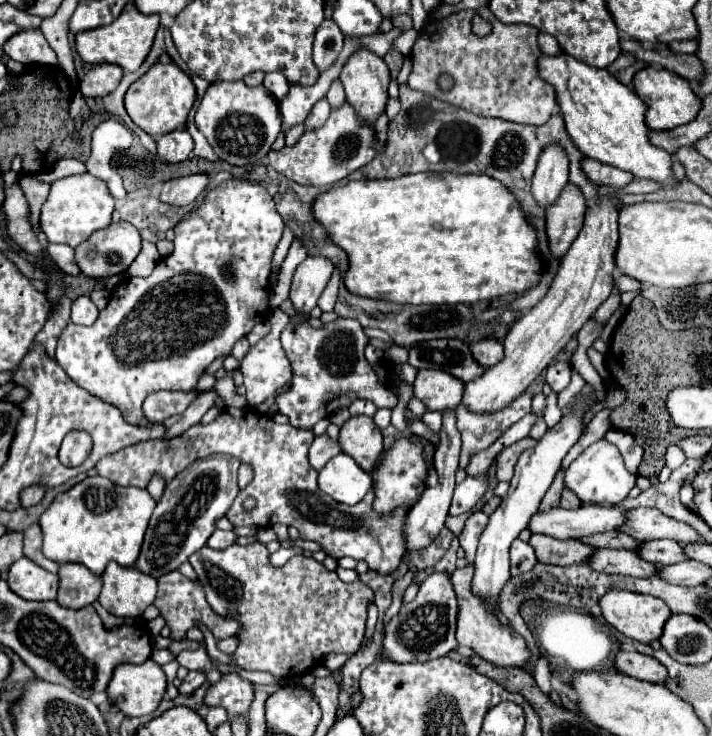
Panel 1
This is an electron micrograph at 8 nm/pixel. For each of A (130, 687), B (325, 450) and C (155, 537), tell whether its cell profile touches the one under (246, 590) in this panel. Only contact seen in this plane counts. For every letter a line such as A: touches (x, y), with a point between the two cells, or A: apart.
A: apart
B: apart
C: touches (196, 551)

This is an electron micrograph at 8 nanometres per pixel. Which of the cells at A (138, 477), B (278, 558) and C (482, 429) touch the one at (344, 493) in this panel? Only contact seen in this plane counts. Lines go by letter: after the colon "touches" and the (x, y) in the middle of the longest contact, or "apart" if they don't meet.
A: touches (333, 498)
B: apart
C: apart

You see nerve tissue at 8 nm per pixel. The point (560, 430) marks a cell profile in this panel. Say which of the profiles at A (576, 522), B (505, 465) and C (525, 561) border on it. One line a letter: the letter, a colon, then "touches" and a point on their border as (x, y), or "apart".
A: touches (531, 517)
B: touches (519, 458)
C: touches (509, 558)

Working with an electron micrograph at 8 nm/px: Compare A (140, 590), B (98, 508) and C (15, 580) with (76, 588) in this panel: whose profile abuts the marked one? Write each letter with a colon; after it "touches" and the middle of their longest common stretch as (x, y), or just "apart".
A: touches (101, 586)
B: touches (83, 565)
C: touches (58, 586)

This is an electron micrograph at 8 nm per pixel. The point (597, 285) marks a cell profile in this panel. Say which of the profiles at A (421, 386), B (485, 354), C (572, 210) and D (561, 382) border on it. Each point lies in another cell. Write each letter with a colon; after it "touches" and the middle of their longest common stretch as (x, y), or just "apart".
A: touches (463, 392)
B: touches (500, 359)
C: touches (578, 234)
D: touches (548, 365)

